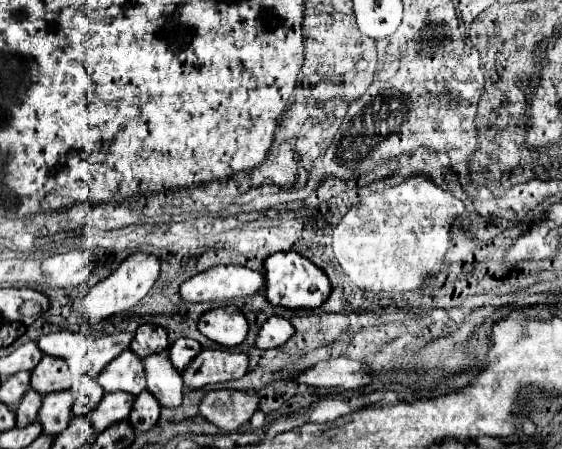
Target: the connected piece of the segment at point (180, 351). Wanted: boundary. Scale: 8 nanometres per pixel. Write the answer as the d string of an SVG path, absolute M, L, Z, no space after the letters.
M179 338L169 346L169 358L173 366L181 372L197 354L201 352L201 344L191 338Z

